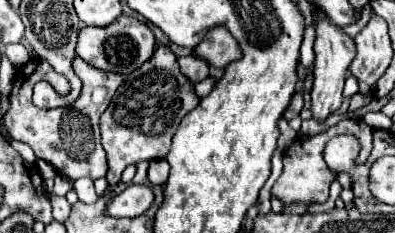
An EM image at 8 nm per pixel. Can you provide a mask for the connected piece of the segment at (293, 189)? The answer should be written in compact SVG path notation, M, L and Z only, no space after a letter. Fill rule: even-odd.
M355 118L353 120L341 120L339 124L327 128L321 134L297 138L293 142L293 146L285 150L285 154L283 154L283 174L273 184L271 196L279 198L283 204L295 204L295 202L301 202L301 204L319 202L319 204L323 204L329 198L329 186L331 186L331 182L337 178L337 172L329 170L327 164L325 164L325 160L323 160L323 148L325 148L325 144L331 138L335 138L339 134L355 134L355 136L359 136L359 140L361 140L361 152L359 152L359 156L363 158L363 164L365 164L367 158L369 158L369 154L371 154L371 148L373 148L373 128L369 128L361 118L357 118L357 120Z

